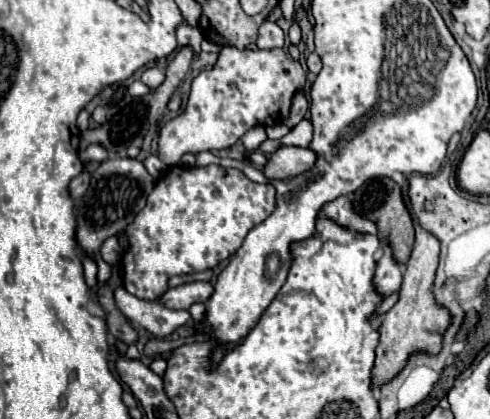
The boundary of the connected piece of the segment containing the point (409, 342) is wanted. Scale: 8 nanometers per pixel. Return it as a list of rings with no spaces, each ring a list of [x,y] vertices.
[[[418,223],[414,227],[416,227],[416,243],[408,261],[410,267],[406,265],[398,301],[384,315],[382,327],[380,327],[380,343],[376,347],[376,369],[374,369],[378,385],[384,385],[386,381],[390,381],[404,367],[412,351],[438,353],[442,345],[442,333],[446,331],[450,323],[450,313],[444,307],[436,305],[432,295],[432,283],[434,283],[436,267],[438,267],[440,245]]]

